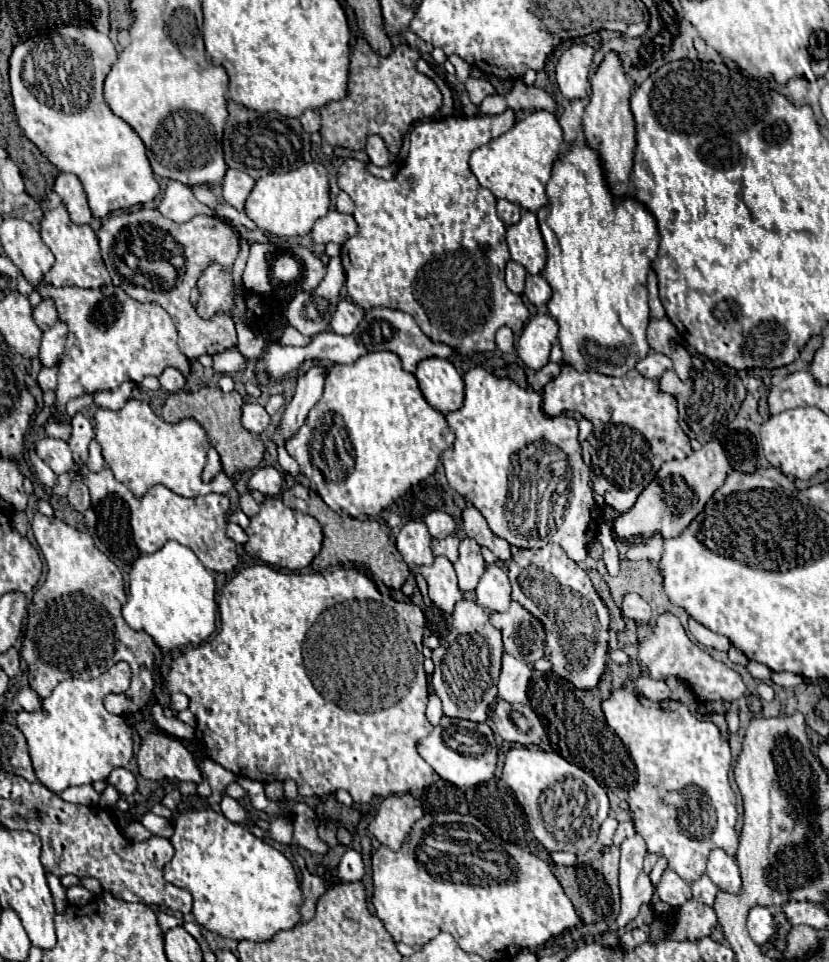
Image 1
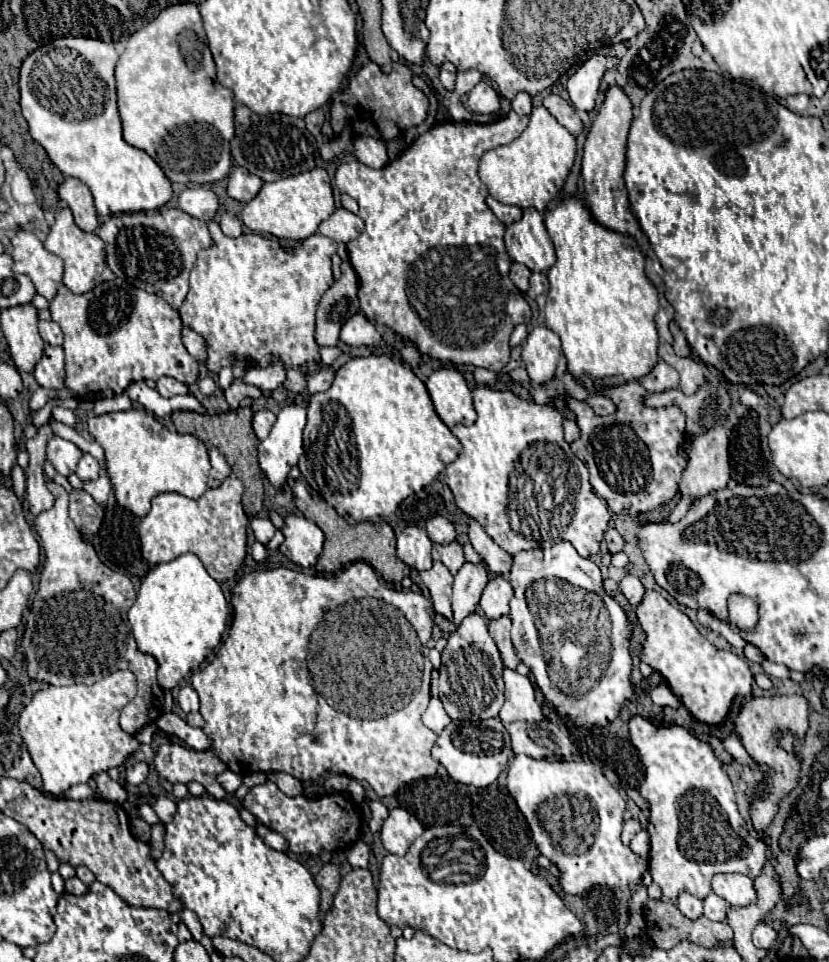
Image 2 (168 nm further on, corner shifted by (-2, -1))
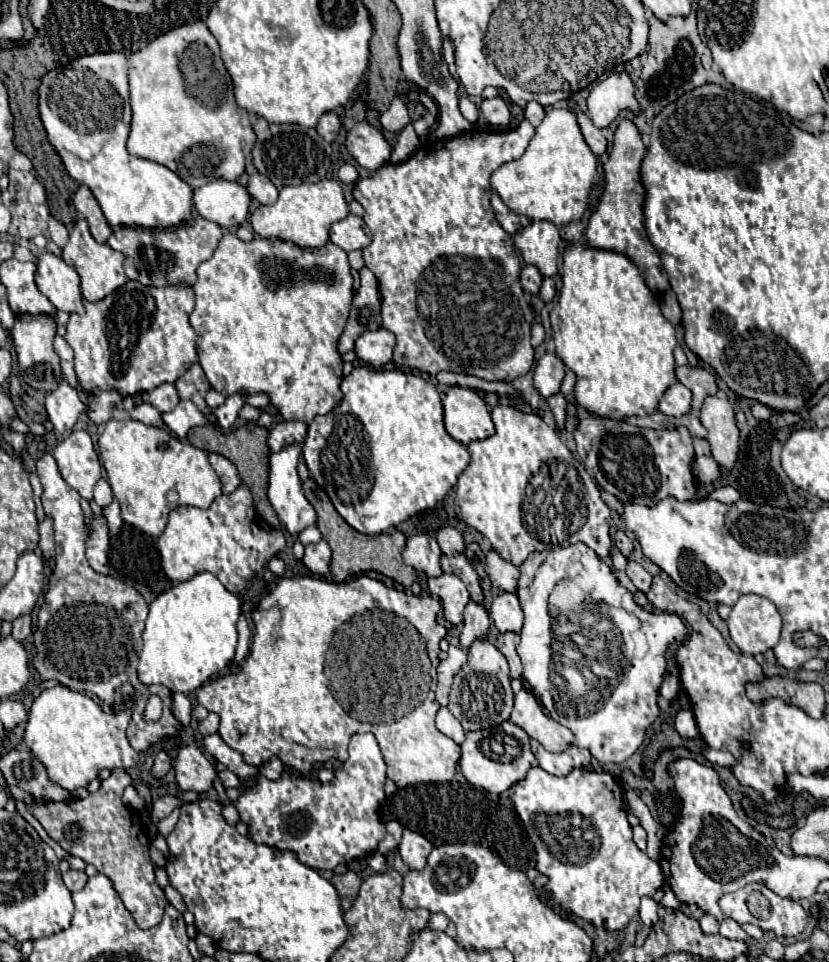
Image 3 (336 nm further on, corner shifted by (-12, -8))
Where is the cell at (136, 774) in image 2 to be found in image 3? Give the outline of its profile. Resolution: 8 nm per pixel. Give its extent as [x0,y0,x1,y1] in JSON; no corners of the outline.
[152,752,170,778]

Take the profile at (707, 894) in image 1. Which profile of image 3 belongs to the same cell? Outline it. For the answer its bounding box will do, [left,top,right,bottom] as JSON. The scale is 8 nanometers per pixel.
[720,918,748,940]

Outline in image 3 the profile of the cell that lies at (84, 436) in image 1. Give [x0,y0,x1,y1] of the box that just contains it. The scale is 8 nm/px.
[94,478,112,506]

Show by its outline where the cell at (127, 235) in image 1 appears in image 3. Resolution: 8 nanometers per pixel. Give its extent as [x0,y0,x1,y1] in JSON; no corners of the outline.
[108,216,222,286]

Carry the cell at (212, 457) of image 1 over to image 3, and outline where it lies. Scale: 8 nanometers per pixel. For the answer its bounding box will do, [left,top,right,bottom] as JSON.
[210,454,242,494]

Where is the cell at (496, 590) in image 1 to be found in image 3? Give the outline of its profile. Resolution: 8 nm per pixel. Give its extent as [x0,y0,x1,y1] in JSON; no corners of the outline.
[490,592,524,632]

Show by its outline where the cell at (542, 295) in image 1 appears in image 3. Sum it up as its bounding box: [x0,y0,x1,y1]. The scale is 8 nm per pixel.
[540,278,556,302]

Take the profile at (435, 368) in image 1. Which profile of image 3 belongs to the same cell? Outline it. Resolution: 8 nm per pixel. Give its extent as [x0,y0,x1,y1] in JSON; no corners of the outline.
[442,386,494,444]

